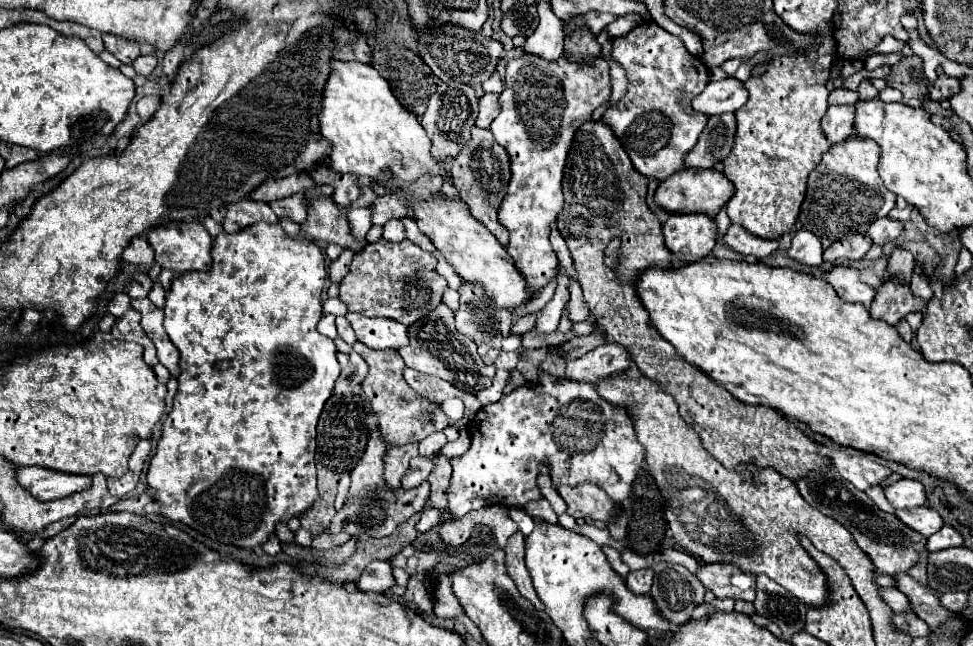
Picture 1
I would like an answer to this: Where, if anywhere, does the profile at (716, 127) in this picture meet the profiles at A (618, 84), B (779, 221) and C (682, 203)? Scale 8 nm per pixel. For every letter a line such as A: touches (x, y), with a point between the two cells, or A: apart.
A: apart
B: touches (734, 135)
C: touches (699, 169)

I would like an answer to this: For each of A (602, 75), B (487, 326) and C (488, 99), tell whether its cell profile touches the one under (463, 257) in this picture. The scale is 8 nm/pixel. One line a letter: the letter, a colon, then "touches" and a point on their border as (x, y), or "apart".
A: touches (519, 270)
B: touches (485, 296)
C: apart

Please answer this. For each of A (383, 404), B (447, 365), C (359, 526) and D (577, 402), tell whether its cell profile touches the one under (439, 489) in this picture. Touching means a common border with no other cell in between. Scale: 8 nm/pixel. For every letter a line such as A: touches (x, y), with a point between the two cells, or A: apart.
A: apart
B: apart
C: touches (430, 492)
D: touches (449, 484)

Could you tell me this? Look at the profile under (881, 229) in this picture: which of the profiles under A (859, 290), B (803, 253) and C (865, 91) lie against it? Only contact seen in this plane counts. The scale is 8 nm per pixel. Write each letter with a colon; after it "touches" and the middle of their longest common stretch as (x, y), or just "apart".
A: apart
B: apart
C: apart

